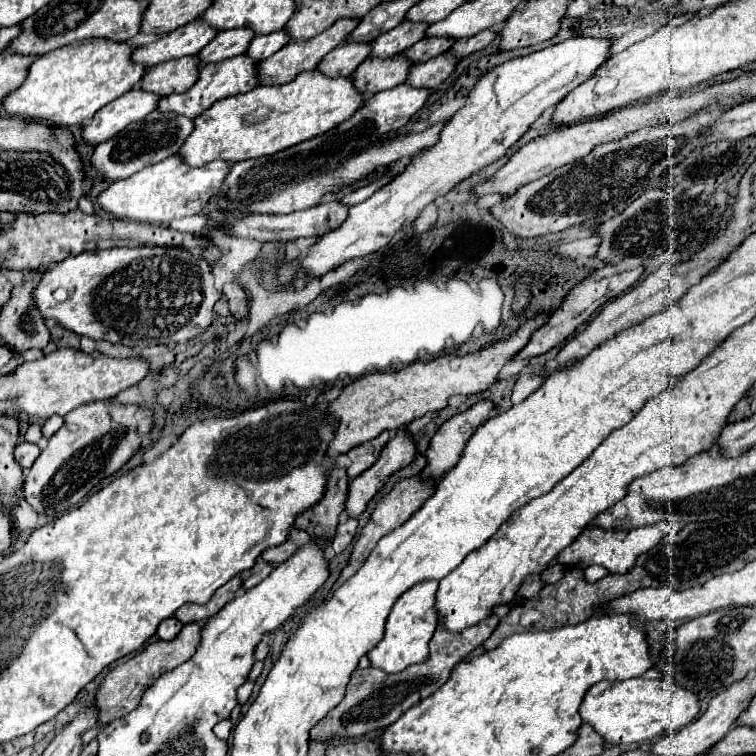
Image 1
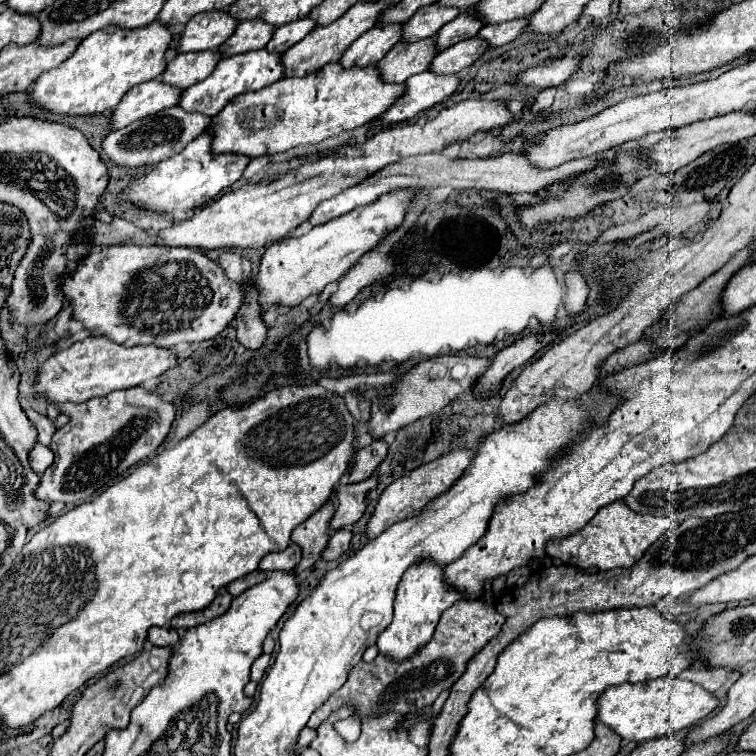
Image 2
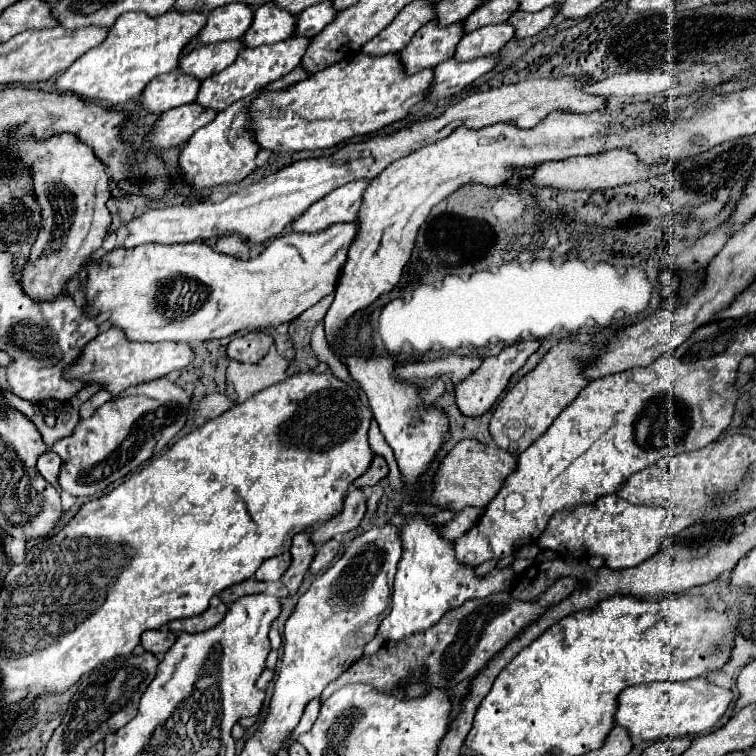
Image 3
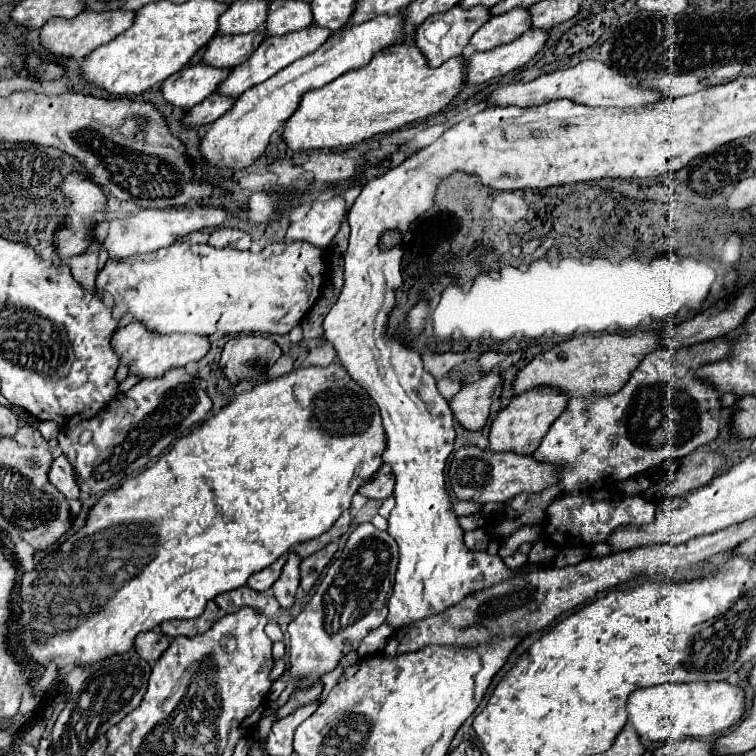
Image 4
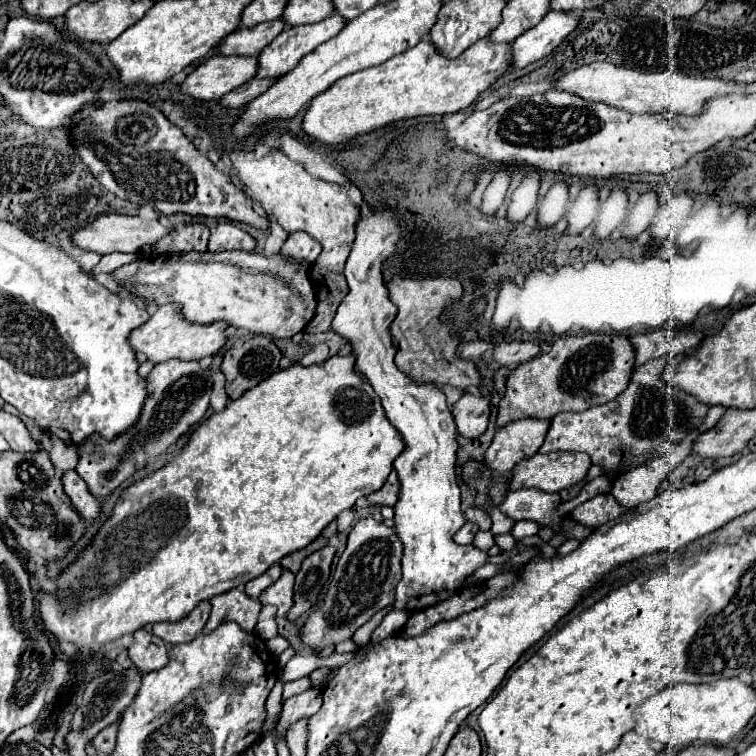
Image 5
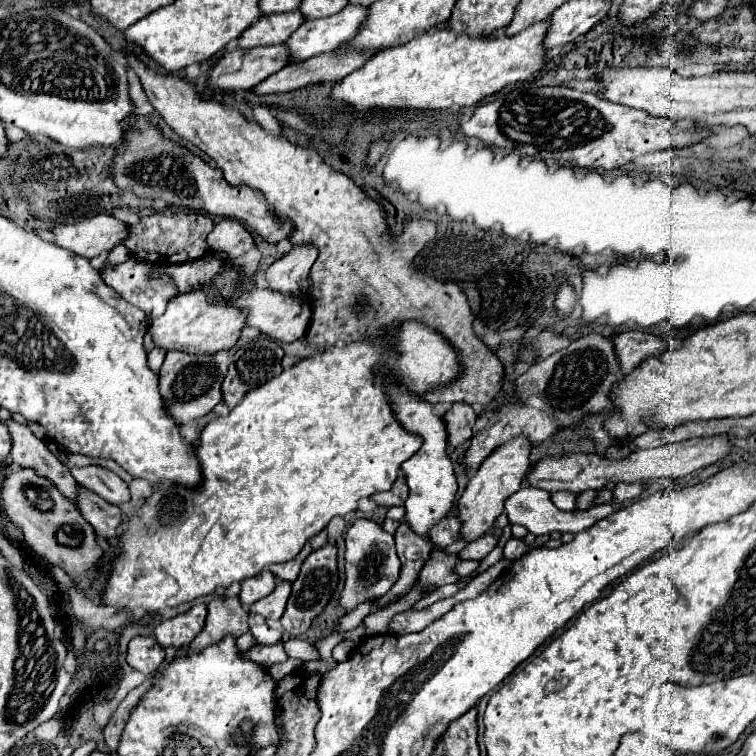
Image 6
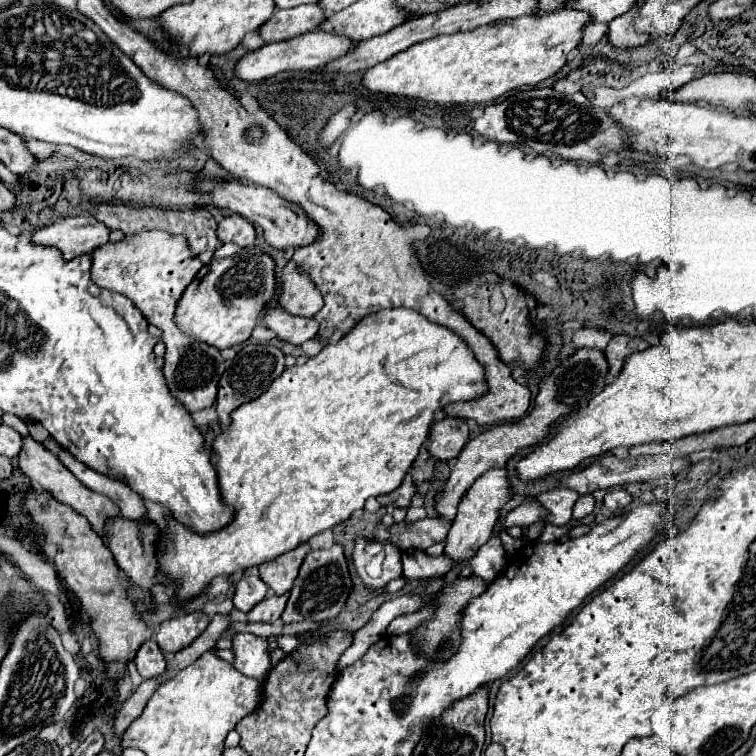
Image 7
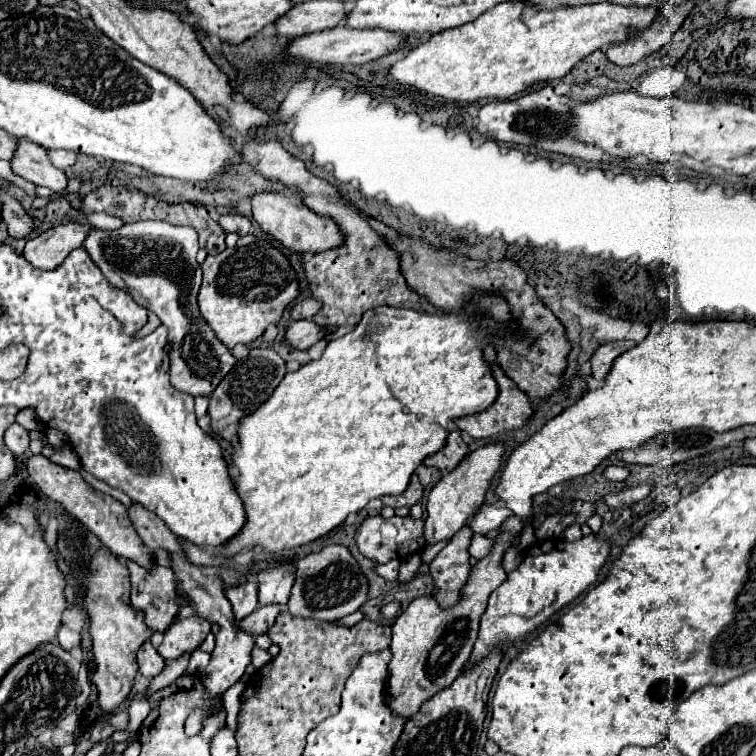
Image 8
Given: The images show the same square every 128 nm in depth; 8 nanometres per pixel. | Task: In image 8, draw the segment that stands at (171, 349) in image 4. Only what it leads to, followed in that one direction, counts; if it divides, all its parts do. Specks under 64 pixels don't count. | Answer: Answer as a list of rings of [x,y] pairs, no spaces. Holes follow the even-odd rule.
[[[252,234],[238,238],[238,246],[234,250],[224,250],[220,254],[208,256],[202,264],[202,274],[204,278],[198,292],[200,316],[216,332],[216,338],[228,348],[254,342],[270,324],[276,324],[280,320],[282,310],[298,296],[298,280],[286,256],[266,240]]]

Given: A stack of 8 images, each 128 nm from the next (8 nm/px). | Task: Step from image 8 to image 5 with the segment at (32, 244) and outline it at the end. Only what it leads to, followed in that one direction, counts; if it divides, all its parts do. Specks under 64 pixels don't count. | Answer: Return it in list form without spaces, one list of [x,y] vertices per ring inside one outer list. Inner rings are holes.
[[[108,214],[96,218],[86,228],[78,230],[72,238],[74,244],[82,250],[98,252],[98,254],[110,254],[110,252],[138,252],[144,246],[152,246],[154,242],[162,240],[166,234],[170,234],[174,228],[164,226],[158,220],[142,220],[140,216],[122,216],[122,214]]]

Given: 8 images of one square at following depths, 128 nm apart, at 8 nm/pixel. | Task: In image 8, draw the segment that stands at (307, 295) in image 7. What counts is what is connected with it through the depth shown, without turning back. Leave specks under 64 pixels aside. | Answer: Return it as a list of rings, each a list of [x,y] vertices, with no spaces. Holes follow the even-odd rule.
[[[308,296],[308,298],[298,300],[298,302],[292,306],[292,318],[294,318],[294,320],[298,320],[298,318],[312,318],[318,310],[320,310],[320,300]]]

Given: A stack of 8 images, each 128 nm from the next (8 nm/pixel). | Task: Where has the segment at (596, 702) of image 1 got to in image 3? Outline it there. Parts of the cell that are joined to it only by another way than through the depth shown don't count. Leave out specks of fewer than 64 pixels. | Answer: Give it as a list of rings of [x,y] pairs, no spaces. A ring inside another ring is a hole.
[[[702,678],[678,682],[655,681],[650,684],[630,686],[624,692],[620,692],[614,720],[618,726],[626,728],[632,738],[652,742],[674,736],[700,734],[712,728],[726,712],[730,702],[732,702],[730,690],[718,688]]]

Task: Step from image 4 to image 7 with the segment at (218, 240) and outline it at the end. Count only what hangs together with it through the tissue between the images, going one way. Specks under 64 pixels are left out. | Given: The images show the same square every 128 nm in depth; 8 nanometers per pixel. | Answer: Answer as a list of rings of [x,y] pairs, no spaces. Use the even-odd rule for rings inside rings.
[[[230,214],[230,216],[224,216],[224,220],[218,224],[216,236],[222,242],[232,242],[232,244],[238,244],[240,248],[248,248],[254,244],[256,234],[252,224],[246,218],[238,214]]]

